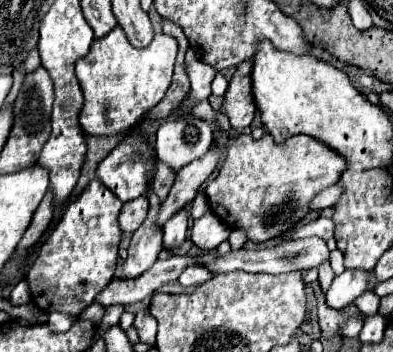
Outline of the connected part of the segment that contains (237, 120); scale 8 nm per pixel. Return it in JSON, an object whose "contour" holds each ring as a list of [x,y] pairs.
{"contour":[[[245,61],[237,65],[237,71],[229,83],[229,89],[225,93],[223,101],[223,111],[227,113],[231,127],[235,131],[241,131],[251,125],[257,105],[253,105],[253,87],[251,87],[251,71],[253,71],[253,61]]]}

